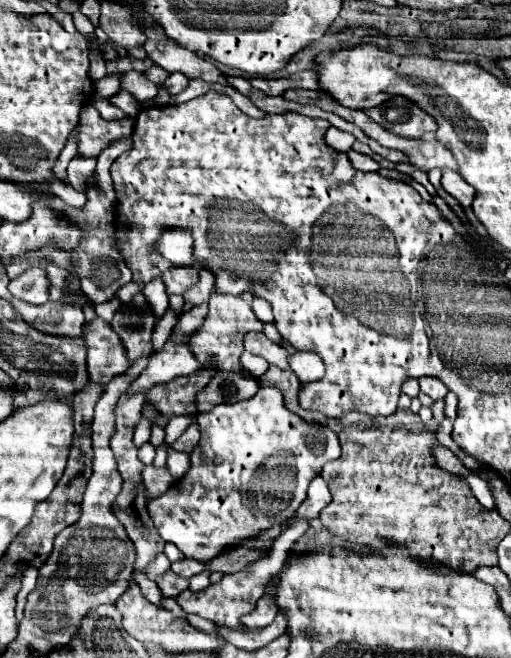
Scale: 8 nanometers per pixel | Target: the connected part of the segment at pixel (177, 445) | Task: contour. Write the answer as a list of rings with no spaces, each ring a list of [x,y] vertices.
[[[194,422],[174,444],[172,444],[172,448],[174,450],[178,450],[178,452],[192,452],[194,450],[194,446],[198,444],[198,440],[200,440],[200,432],[198,432],[198,424]]]

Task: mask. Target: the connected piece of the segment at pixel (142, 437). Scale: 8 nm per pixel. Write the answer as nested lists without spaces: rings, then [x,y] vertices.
[[[140,420],[138,424],[136,424],[136,430],[134,430],[134,442],[136,442],[136,448],[140,448],[144,442],[148,442],[150,440],[150,426],[152,426],[152,422],[150,420]]]

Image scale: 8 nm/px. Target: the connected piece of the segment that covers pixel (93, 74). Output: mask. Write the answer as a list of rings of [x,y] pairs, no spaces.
[[[92,50],[90,52],[90,78],[96,82],[96,80],[100,80],[104,76],[106,76],[106,62],[102,60],[100,52]]]

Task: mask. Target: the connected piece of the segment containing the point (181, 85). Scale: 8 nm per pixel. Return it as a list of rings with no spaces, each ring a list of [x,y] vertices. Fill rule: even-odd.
[[[174,72],[174,74],[170,74],[170,76],[168,76],[168,80],[164,82],[164,88],[168,90],[168,94],[170,94],[170,96],[176,96],[178,92],[182,92],[182,90],[186,88],[186,82],[188,82],[188,78],[186,78],[184,74]]]

